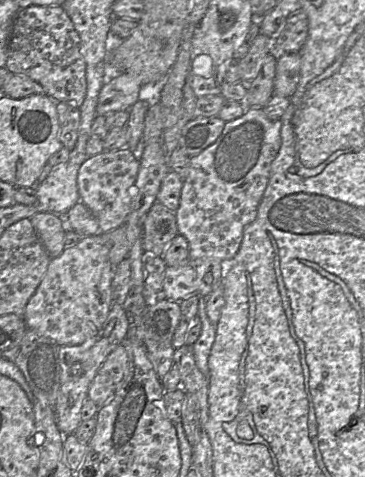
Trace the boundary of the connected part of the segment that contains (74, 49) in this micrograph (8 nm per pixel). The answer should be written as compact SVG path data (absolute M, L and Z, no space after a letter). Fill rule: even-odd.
M31 5L26 8L20 9L14 19L12 28L11 28L11 34L10 39L8 43L8 49L7 49L7 60L5 64L5 68L11 73L11 74L18 74L21 76L26 76L37 83L39 83L43 89L44 93L51 97L55 102L66 102L71 106L79 108L86 96L86 63L84 60L84 57L81 53L80 48L80 37L77 33L77 31L74 28L73 22L71 21L70 17L67 15L65 10L62 8L62 6L39 6L39 5Z

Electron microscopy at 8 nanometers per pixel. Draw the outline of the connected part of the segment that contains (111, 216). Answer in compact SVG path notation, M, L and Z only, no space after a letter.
M127 146L88 157L81 165L77 176L80 202L85 204L98 220L99 233L110 232L125 224L132 208L132 189L139 166L138 152L133 152Z

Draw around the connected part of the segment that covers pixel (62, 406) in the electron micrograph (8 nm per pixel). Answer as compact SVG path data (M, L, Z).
M112 303L108 316L97 335L80 345L60 346L60 391L55 406L56 423L63 435L74 434L82 422L80 412L84 401L88 398L88 390L97 371L107 356L124 343L130 327L130 318L123 306Z

